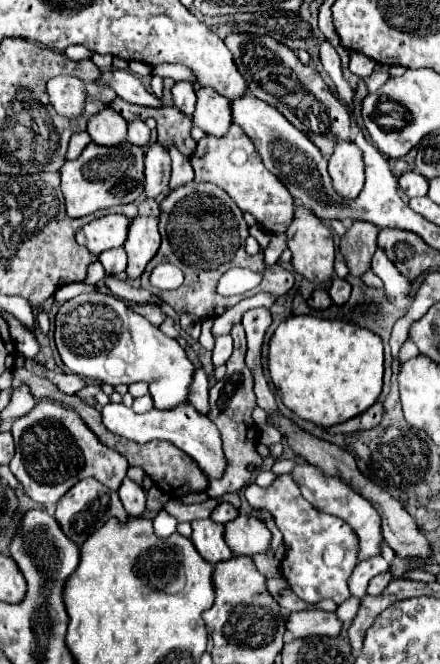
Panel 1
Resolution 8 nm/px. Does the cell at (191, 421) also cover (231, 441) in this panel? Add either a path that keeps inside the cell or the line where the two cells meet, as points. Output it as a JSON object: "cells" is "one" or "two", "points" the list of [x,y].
{"cells":"two","points":[[208,415],[208,418],[219,430],[227,462],[223,476],[218,479],[209,480]]}

